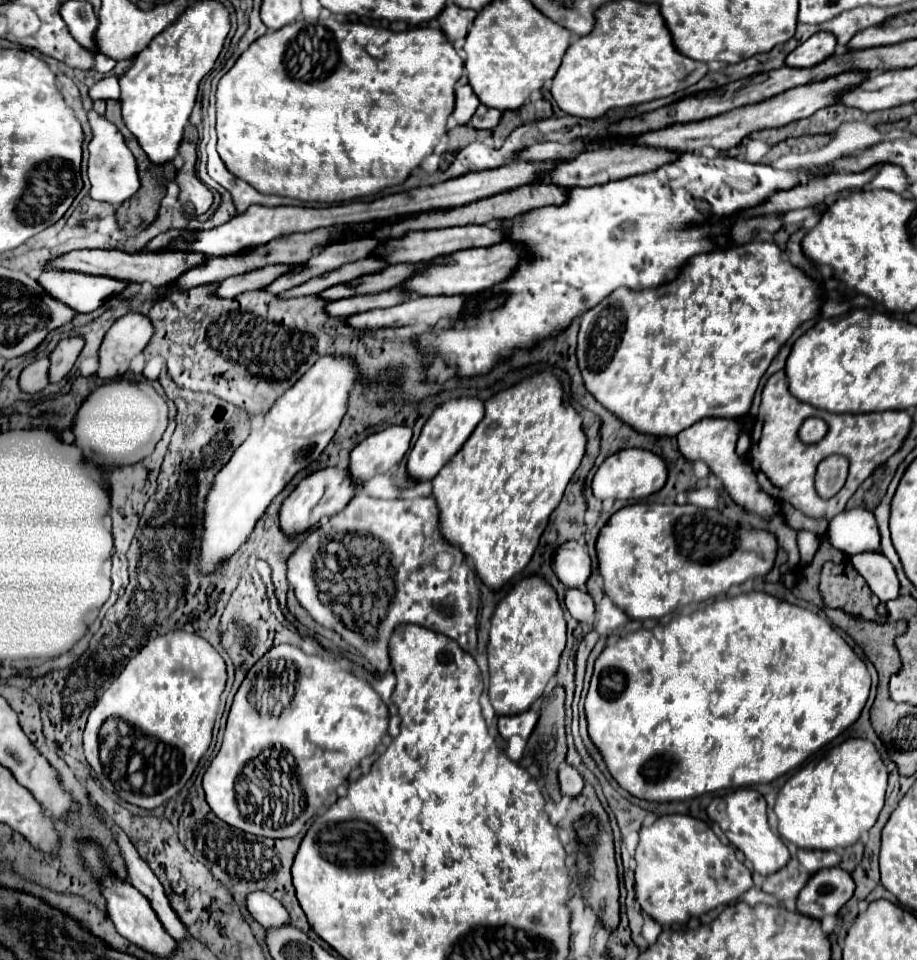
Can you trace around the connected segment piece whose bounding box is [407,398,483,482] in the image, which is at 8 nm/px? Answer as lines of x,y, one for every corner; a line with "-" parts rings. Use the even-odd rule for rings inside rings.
459,398
459,400
449,400
443,406
439,406
433,416
427,420
423,426
423,432
419,440
415,442
413,450
409,452
407,460
407,476
411,482
431,482
449,458
461,450
461,444
467,442
467,438
473,434
475,426
483,418
483,402
477,398

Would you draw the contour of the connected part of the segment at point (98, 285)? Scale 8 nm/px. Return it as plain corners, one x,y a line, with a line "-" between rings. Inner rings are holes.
59,268
45,270
39,278
41,286
57,300
77,312
93,312
105,300
119,296
127,284
107,276
89,276
81,272
63,272

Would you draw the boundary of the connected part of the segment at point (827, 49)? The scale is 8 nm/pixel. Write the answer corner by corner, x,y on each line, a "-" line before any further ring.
817,32
813,34
805,44
797,46
785,60
787,66
793,68
809,68
809,66
817,66
819,62
827,60
829,56
833,56
837,46
837,40
833,38
833,34
829,32

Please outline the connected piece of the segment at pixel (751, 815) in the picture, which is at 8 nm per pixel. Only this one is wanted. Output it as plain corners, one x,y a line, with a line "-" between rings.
735,790
735,792
729,792
725,796
717,796
707,806
707,816
721,826
721,830
729,838
729,842
745,854
745,858
753,864
753,868
761,876
767,876
767,874
771,874
771,872
775,872
775,870
779,870
787,864
789,850
781,842
781,838
775,836
769,830
767,804
765,804
765,798
759,792
755,792
755,790

